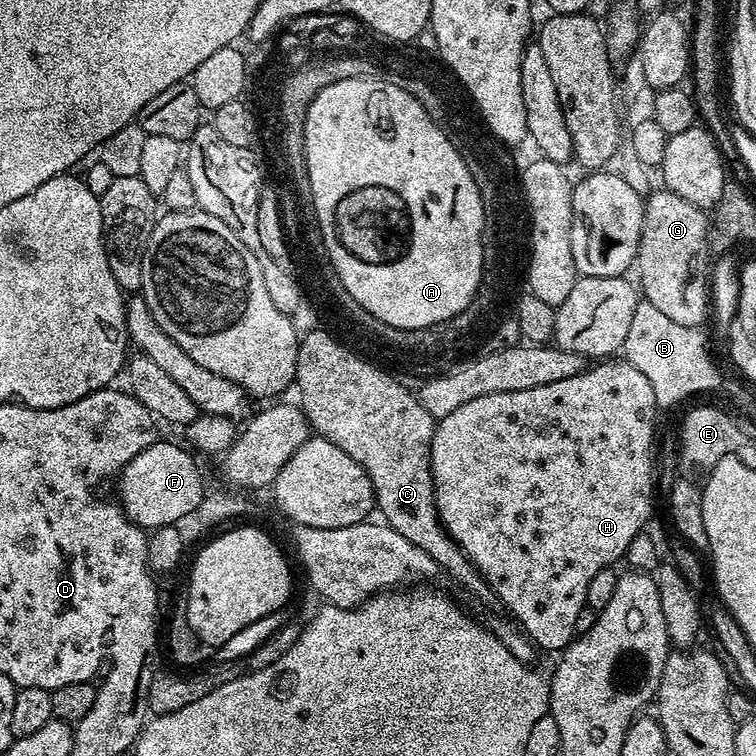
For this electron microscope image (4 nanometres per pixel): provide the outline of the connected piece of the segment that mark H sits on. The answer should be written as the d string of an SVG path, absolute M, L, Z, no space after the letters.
M612 358L607 362L596 362L593 366L585 367L582 374L578 374L574 378L562 378L562 382L550 382L550 386L534 386L534 390L514 390L510 394L486 394L482 398L474 398L474 402L466 402L462 406L458 406L458 410L454 410L454 414L446 414L436 425L436 433L432 439L432 481L436 487L436 508L440 511L440 522L446 531L459 544L464 553L472 559L472 565L484 576L484 580L492 587L492 591L498 600L502 600L509 612L514 616L515 623L519 625L525 636L532 641L537 649L545 648L548 652L559 653L568 647L576 636L574 630L574 622L578 622L578 614L582 611L582 606L586 604L586 590L590 586L590 581L594 579L594 574L598 574L598 570L613 567L617 562L623 561L628 554L630 542L634 542L634 538L639 532L645 531L648 519L652 516L652 435L656 432L656 411L658 405L654 398L654 386L650 386L650 381L646 379L646 374L642 374L642 370L638 370L634 365L625 362L620 358Z

